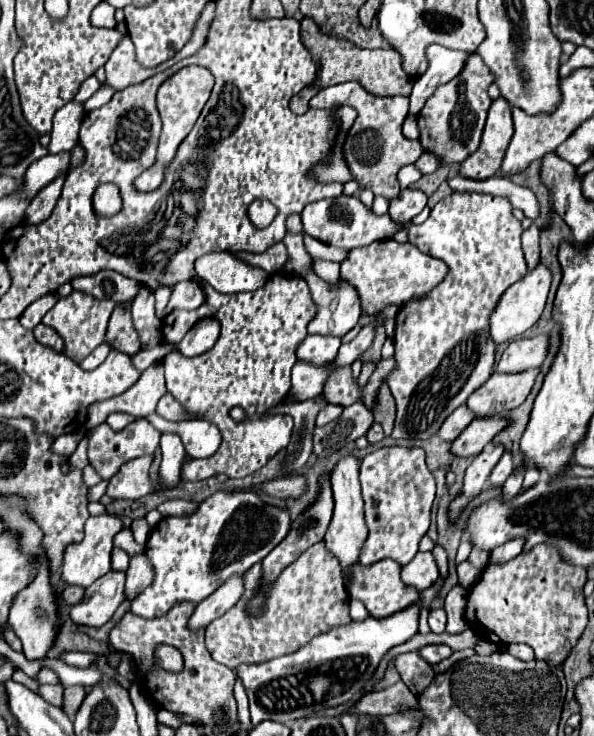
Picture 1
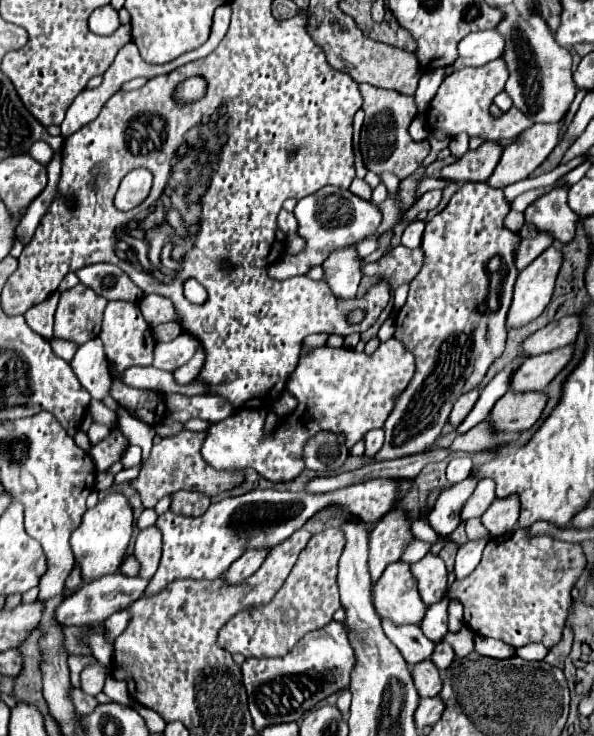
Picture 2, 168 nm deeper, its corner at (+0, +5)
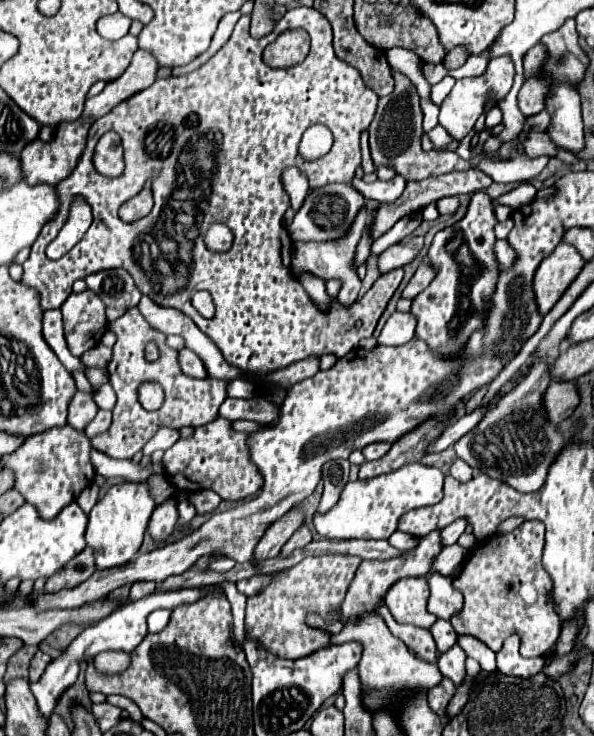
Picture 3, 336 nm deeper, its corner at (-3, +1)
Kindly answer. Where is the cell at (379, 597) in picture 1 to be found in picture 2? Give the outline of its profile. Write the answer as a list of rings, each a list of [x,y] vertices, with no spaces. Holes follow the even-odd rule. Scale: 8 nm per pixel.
[[[401,562],[387,566],[379,582],[373,586],[373,604],[381,618],[391,618],[395,624],[419,624],[427,610],[427,606],[419,598],[417,580],[413,578],[409,564],[401,564]]]

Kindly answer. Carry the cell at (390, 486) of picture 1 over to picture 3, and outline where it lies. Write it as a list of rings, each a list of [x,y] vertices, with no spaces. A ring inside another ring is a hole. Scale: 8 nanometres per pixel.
[[[378,602],[378,614],[384,618],[386,626],[390,628],[390,632],[402,640],[418,658],[426,660],[426,662],[436,662],[438,660],[438,650],[434,646],[434,638],[430,634],[430,630],[424,630],[424,628],[418,628],[418,626],[404,626],[404,624],[398,624],[390,610],[386,608],[384,602]]]

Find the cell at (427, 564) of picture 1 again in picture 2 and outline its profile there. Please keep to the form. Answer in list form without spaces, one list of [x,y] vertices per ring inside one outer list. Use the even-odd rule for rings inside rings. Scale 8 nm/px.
[[[427,554],[419,564],[411,566],[411,572],[413,572],[413,576],[419,582],[421,600],[427,606],[439,602],[445,596],[445,590],[447,590],[447,570],[445,570],[445,562],[439,556]]]

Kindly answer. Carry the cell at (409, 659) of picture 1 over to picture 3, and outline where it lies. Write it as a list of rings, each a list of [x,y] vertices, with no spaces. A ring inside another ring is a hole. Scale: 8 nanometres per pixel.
[[[442,678],[442,682],[434,688],[428,690],[428,704],[430,708],[438,714],[438,716],[444,716],[444,710],[446,710],[446,704],[450,702],[450,698],[454,696],[454,690],[456,686],[448,680],[448,678]]]

